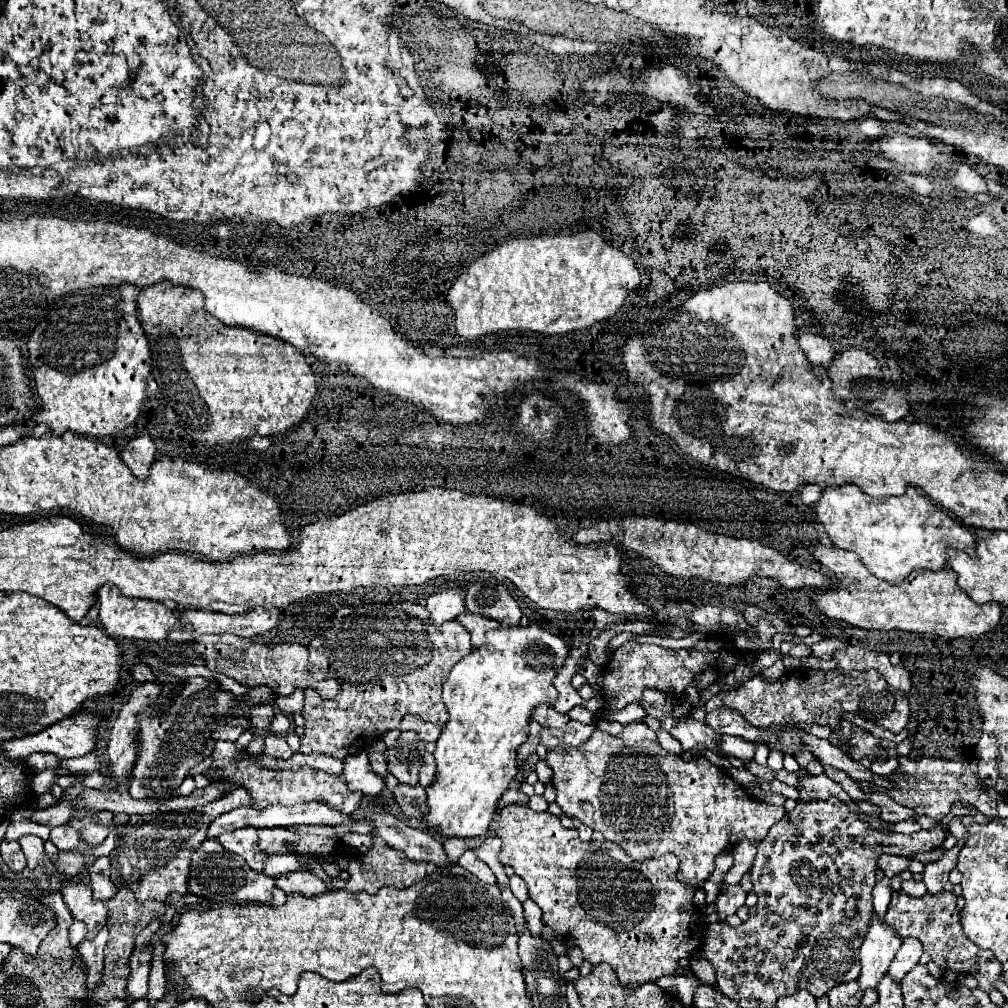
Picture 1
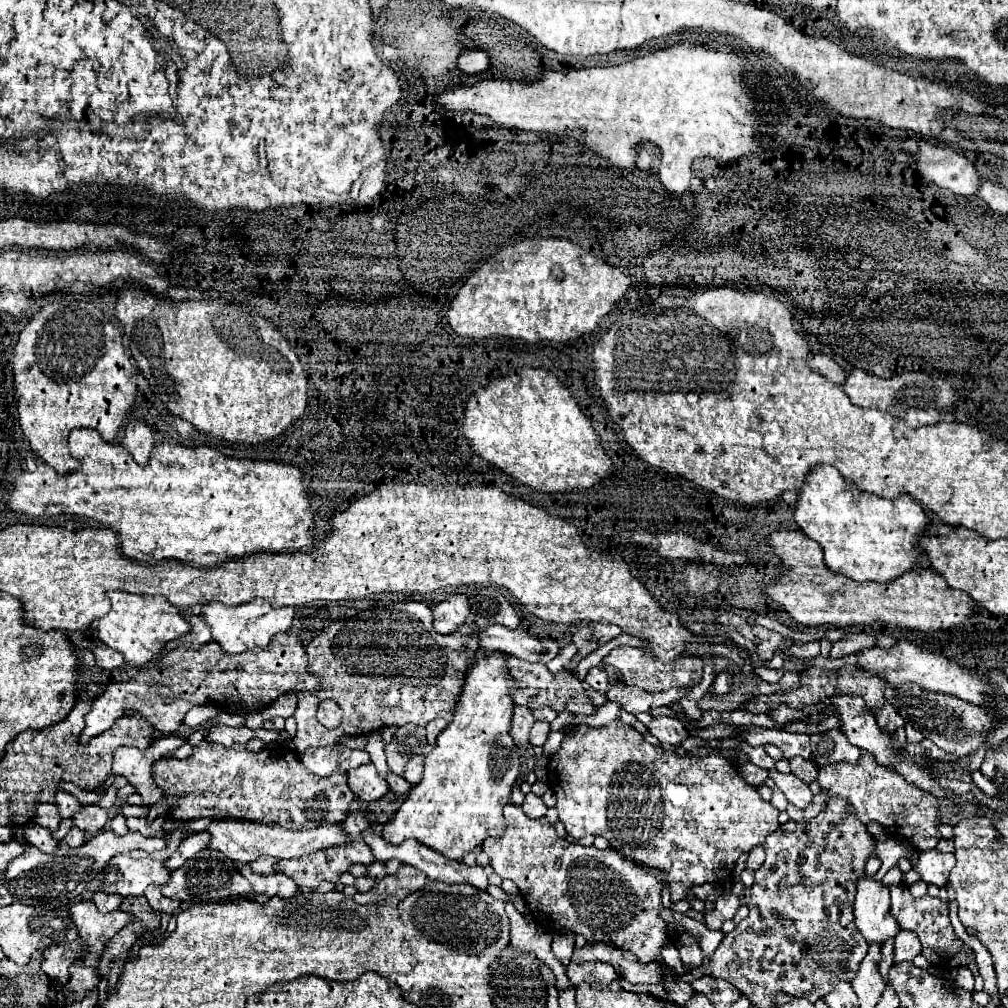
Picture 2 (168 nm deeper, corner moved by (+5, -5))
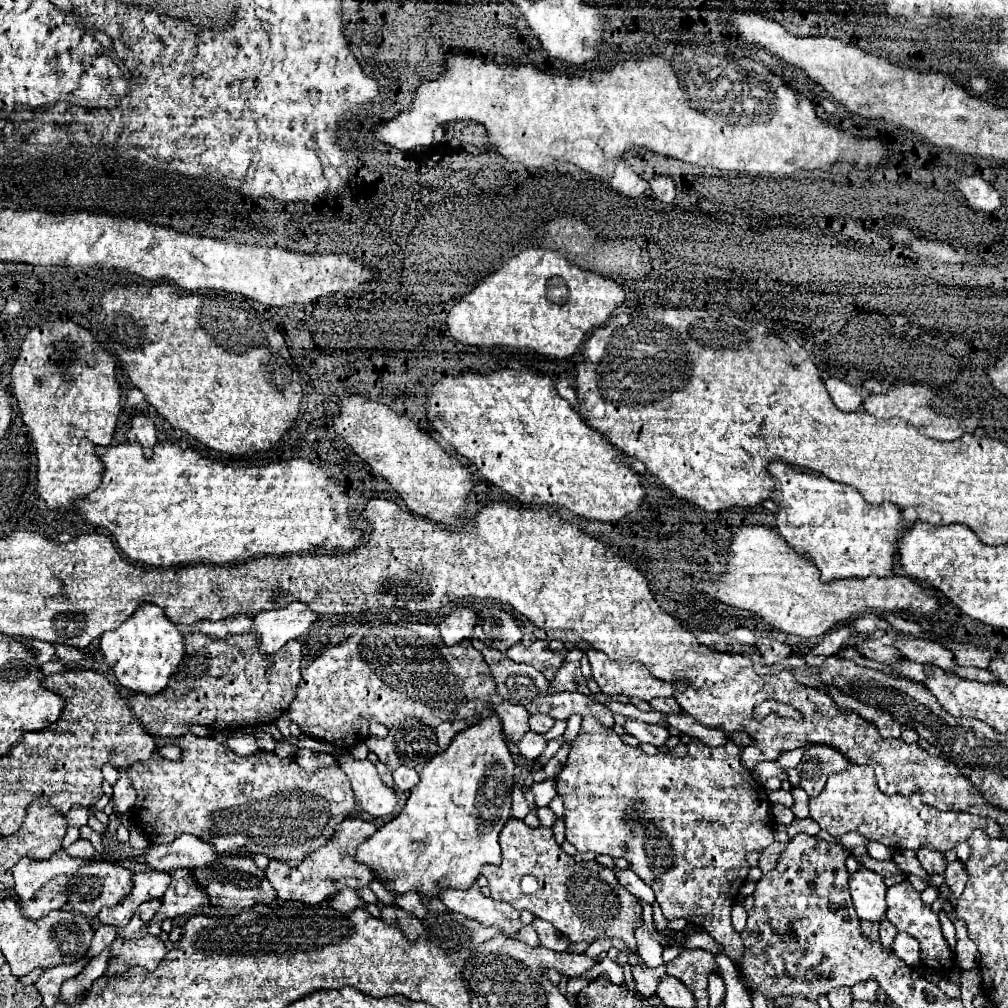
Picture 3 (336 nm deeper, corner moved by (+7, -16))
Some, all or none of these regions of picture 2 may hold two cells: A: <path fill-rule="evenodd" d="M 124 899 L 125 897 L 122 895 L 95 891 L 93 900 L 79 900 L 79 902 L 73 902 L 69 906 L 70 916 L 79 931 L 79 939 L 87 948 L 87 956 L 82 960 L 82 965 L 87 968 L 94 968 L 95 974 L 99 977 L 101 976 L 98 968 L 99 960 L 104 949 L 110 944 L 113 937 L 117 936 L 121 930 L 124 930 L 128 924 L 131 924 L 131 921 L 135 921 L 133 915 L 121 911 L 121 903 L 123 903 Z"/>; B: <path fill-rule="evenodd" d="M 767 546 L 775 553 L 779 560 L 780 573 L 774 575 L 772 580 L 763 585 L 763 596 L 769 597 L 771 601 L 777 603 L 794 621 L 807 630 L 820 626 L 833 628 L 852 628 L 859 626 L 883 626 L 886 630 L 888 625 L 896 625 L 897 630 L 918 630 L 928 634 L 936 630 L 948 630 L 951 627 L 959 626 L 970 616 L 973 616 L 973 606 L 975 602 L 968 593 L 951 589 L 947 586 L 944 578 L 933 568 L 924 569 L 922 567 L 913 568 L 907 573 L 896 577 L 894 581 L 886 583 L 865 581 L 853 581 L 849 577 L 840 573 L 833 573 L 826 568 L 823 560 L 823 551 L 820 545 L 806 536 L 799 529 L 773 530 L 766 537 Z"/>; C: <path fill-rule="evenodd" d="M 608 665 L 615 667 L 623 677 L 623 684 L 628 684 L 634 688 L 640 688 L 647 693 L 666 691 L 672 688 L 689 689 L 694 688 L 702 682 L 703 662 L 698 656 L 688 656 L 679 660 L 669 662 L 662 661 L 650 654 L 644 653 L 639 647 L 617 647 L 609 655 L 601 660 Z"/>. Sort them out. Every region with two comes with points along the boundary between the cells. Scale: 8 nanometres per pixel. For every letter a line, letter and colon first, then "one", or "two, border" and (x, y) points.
A: two, border (93, 900), (95, 906), (104, 913), (120, 910)
B: one
C: one

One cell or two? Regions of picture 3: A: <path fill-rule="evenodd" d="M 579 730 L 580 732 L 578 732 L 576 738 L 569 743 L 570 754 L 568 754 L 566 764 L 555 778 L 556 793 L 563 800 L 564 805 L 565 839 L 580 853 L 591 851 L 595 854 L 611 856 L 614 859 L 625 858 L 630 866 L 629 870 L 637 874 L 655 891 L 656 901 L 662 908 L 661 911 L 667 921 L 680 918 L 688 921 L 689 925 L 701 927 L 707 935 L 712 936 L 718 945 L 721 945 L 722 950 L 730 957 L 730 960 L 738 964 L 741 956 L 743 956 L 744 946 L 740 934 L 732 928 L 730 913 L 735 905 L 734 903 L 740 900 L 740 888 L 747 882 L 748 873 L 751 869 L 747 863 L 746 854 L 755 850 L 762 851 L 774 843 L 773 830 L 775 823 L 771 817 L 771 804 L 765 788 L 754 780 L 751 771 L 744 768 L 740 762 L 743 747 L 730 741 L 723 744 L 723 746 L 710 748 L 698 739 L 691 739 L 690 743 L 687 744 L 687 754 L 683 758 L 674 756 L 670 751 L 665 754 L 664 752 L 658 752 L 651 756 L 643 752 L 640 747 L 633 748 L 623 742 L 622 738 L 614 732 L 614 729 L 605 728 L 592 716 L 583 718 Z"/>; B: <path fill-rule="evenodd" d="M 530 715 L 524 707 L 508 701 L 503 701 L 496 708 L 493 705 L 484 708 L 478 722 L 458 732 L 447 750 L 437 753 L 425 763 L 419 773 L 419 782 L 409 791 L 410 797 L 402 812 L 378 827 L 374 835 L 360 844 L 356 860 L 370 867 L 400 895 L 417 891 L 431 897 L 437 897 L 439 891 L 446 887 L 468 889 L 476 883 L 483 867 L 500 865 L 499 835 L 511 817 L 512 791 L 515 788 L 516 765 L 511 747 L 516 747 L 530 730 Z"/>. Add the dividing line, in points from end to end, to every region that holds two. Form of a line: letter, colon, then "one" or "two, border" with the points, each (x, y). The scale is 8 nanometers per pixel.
A: one
B: two, border (495, 708), (500, 720), (503, 738), (511, 746)

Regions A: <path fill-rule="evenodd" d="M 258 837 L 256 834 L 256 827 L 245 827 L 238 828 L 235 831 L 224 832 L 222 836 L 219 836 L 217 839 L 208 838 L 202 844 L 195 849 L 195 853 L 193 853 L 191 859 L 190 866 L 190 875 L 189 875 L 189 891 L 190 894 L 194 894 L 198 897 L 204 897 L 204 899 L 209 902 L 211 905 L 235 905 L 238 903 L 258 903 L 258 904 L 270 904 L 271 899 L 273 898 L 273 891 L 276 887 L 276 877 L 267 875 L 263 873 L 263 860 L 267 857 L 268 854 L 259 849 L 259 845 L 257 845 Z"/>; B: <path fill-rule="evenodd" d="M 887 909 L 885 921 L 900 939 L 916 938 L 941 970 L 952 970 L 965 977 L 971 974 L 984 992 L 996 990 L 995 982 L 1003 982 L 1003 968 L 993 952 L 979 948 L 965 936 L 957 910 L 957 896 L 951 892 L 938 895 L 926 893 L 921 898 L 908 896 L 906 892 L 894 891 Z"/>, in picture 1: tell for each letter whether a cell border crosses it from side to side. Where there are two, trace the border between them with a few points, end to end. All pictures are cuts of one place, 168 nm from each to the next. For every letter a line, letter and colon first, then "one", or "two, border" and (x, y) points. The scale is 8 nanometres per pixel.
A: two, border (216, 841), (228, 851), (233, 851), (240, 855), (253, 869), (262, 872)
B: one

